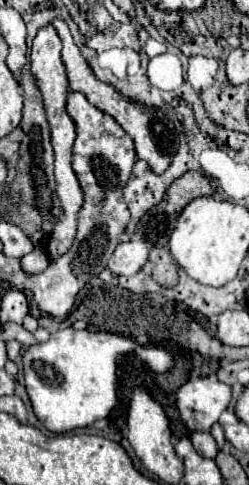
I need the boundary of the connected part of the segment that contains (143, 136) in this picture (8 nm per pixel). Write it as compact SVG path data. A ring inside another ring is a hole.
M55 19L53 21L53 27L63 43L63 51L61 51L61 59L65 63L65 69L67 69L67 81L69 81L69 89L71 91L79 91L87 97L87 101L91 105L95 105L99 111L111 115L123 129L125 133L133 139L135 143L135 151L137 151L137 159L145 161L151 171L155 171L157 175L161 175L163 171L167 171L173 155L177 153L179 149L179 137L177 137L177 131L173 127L173 123L159 111L159 109L151 109L151 107L145 107L141 103L135 103L135 101L129 101L127 97L123 97L119 91L115 91L113 87L109 87L107 83L101 83L91 67L85 63L85 59L81 57L79 53L79 47L73 43L73 37L67 29L67 25L61 21L61 19Z

